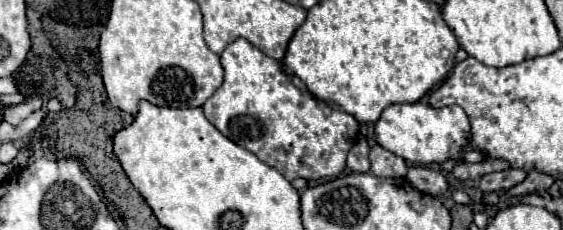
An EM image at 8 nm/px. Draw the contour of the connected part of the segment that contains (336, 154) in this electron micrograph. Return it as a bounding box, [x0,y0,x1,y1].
[202,39,358,181]

